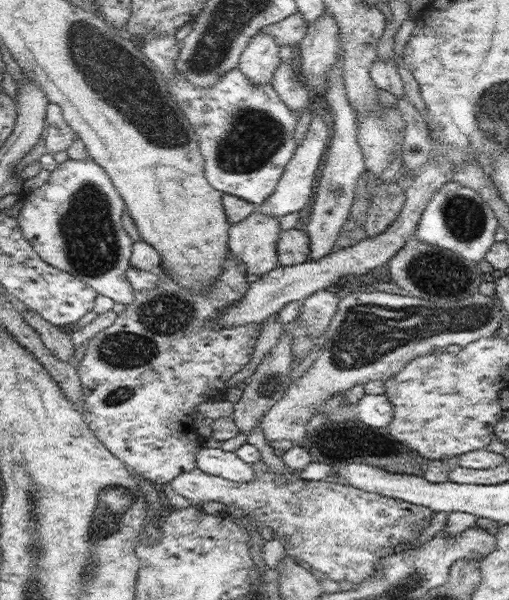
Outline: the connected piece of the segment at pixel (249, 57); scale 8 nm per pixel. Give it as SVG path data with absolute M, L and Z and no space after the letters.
M256 34L242 51L237 70L244 74L248 81L256 85L272 82L280 62L280 45L269 35Z

